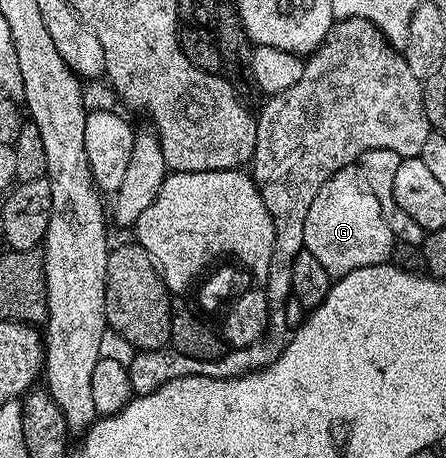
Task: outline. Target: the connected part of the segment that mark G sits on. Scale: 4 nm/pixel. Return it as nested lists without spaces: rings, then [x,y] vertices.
[[[353,166],[340,168],[331,179],[327,182],[323,182],[319,194],[315,194],[315,202],[311,202],[311,210],[307,210],[307,222],[303,222],[303,242],[305,243],[304,251],[315,254],[315,258],[319,258],[319,263],[323,266],[323,270],[327,270],[330,277],[333,278],[346,276],[351,270],[359,270],[363,266],[386,263],[386,261],[388,261],[393,255],[393,246],[395,243],[391,226],[387,226],[387,222],[383,218],[383,210],[379,206],[379,198],[375,198],[375,194],[371,194],[367,182],[363,182],[361,173]]]

